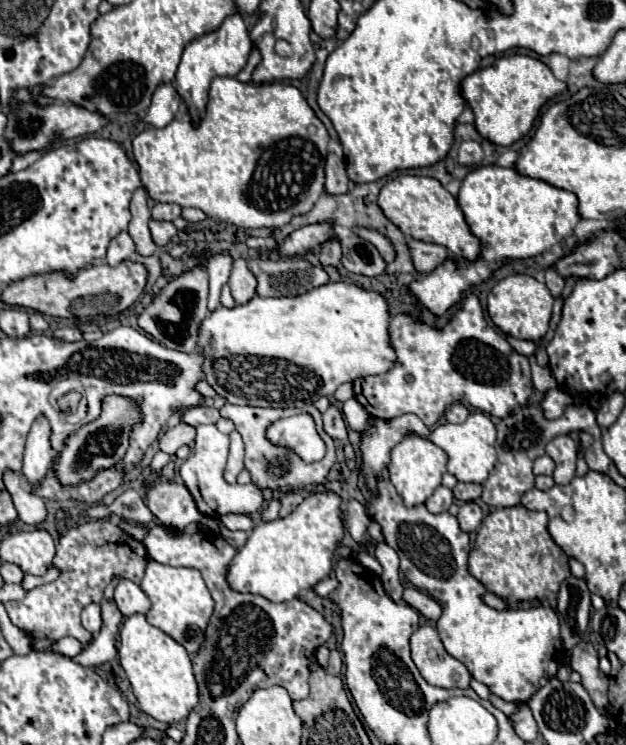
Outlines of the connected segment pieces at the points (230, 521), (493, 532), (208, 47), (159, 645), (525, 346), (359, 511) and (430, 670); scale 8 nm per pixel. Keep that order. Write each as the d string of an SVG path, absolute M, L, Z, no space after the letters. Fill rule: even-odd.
M226 514L220 518L220 524L228 530L244 530L244 532L250 532L254 526L250 516L244 516L244 514Z
M522 504L512 508L492 510L478 530L476 546L470 552L468 568L470 574L480 580L488 592L508 600L542 600L552 592L558 592L558 586L570 578L568 556L548 534L546 512L526 510ZM544 560L546 560L546 578L544 578Z
M234 12L232 16L228 16L218 30L194 38L184 48L184 54L182 54L178 72L176 72L176 90L180 92L182 100L188 104L194 122L198 122L198 118L204 114L212 78L214 76L236 76L242 70L242 66L246 64L250 50L252 50L250 32L248 32L248 26L240 12Z
M134 614L128 616L120 628L118 654L140 708L146 714L170 726L188 718L190 710L198 704L198 686L192 660L182 644L174 642L174 638L170 638L166 632L148 624L144 614Z
M506 334L506 340L510 342L510 346L512 346L516 352L520 352L520 354L524 354L524 356L532 356L532 354L536 352L536 344L530 342L530 340L520 340L520 338L508 336L508 334Z
M350 500L344 506L344 524L348 528L348 532L352 534L352 538L358 544L368 544L368 534L366 534L366 526L370 524L370 518L366 514L366 508L358 502L358 500Z
M432 626L418 628L412 638L412 660L428 684L442 688L468 688L470 672L462 662L446 652Z

